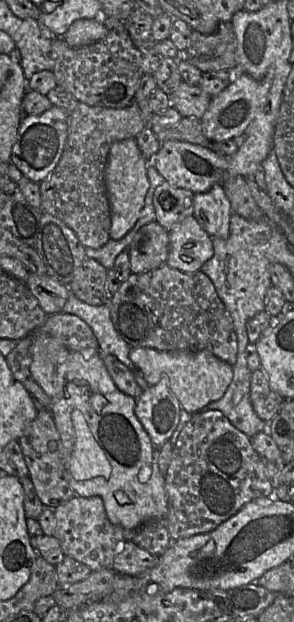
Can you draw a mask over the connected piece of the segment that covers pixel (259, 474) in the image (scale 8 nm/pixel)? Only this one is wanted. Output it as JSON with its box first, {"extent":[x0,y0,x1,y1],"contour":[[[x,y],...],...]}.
{"extent":[164,410,274,540],"contour":[[[207,410],[193,414],[192,418],[181,430],[177,441],[174,444],[172,460],[166,474],[164,475],[164,478],[166,482],[168,503],[167,528],[172,540],[210,532],[218,527],[221,523],[235,515],[245,504],[260,497],[271,497],[274,490],[272,481],[267,477],[264,460],[253,448],[252,439],[237,429],[219,410]]]}

